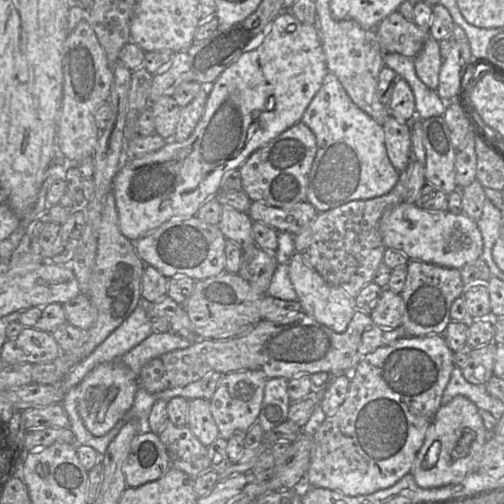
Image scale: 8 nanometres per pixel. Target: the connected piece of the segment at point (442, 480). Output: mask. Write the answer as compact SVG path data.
M456 396L437 411L410 473L424 489L438 488L463 480L477 471L483 447L490 436L476 405L464 396Z

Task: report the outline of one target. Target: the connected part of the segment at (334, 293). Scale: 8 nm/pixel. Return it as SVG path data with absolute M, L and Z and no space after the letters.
M294 252L287 263L289 278L296 291L301 311L336 333L344 332L356 310L360 310L356 307L355 299L344 289L327 283L299 253Z

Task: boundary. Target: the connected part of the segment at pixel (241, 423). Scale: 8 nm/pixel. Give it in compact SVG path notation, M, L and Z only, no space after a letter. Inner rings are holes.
M239 371L223 375L211 397L211 414L218 426L220 437L228 440L235 433L246 433L258 422L267 378L262 372Z

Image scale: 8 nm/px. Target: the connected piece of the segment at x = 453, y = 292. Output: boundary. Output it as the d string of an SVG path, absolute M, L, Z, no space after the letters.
M409 260L404 288L400 293L403 300L402 325L406 336L441 335L451 321L450 308L454 300L461 297L466 286L463 284L460 269L446 268L421 261Z

